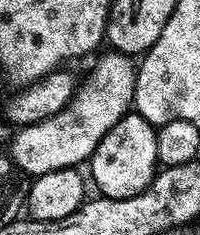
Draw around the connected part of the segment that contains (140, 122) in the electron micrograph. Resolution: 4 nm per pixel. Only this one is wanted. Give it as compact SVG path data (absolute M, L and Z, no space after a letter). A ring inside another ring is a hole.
M128 112L113 124L96 150L91 154L91 178L100 195L104 198L128 198L137 196L146 190L148 184L155 179L159 157L157 156L156 127L140 114Z

